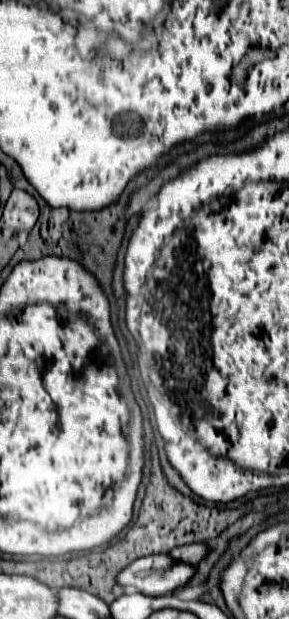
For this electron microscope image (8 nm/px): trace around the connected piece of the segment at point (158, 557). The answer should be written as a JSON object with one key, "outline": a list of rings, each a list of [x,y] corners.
{"outline":[[[153,554],[131,562],[117,574],[119,586],[133,586],[147,596],[163,596],[183,586],[195,568],[189,564],[179,564],[169,558],[169,554]]]}

